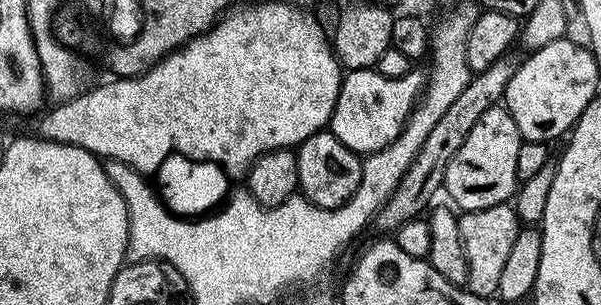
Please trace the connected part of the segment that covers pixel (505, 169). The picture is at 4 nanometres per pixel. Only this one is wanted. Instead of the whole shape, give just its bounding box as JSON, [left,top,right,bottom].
[444,106,524,212]

